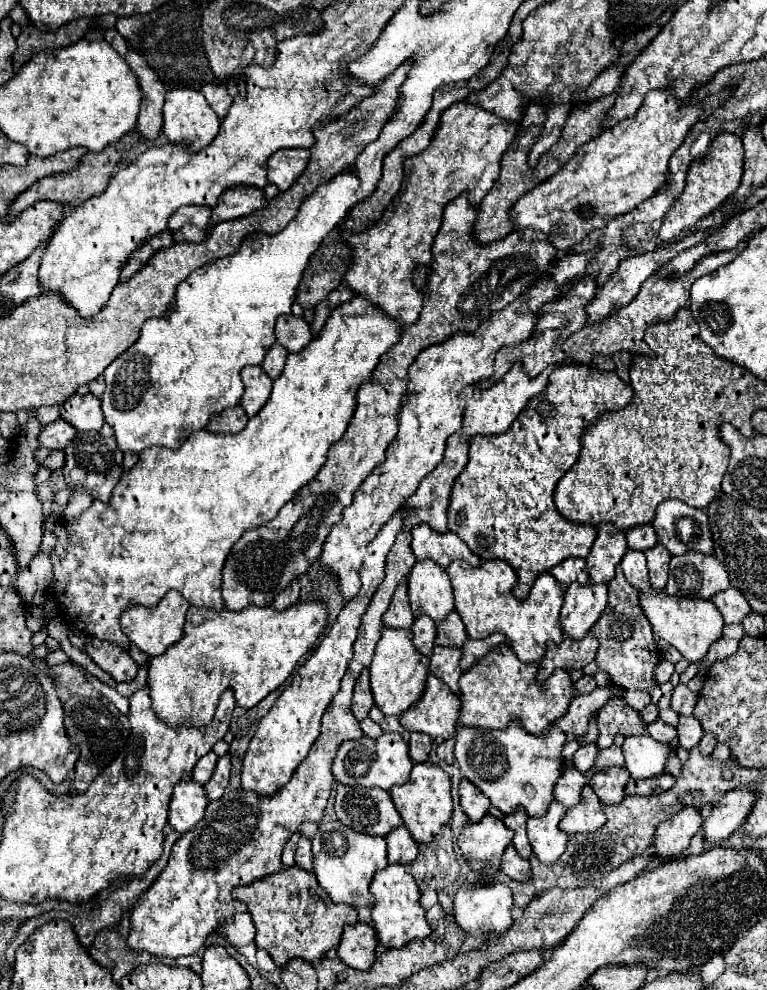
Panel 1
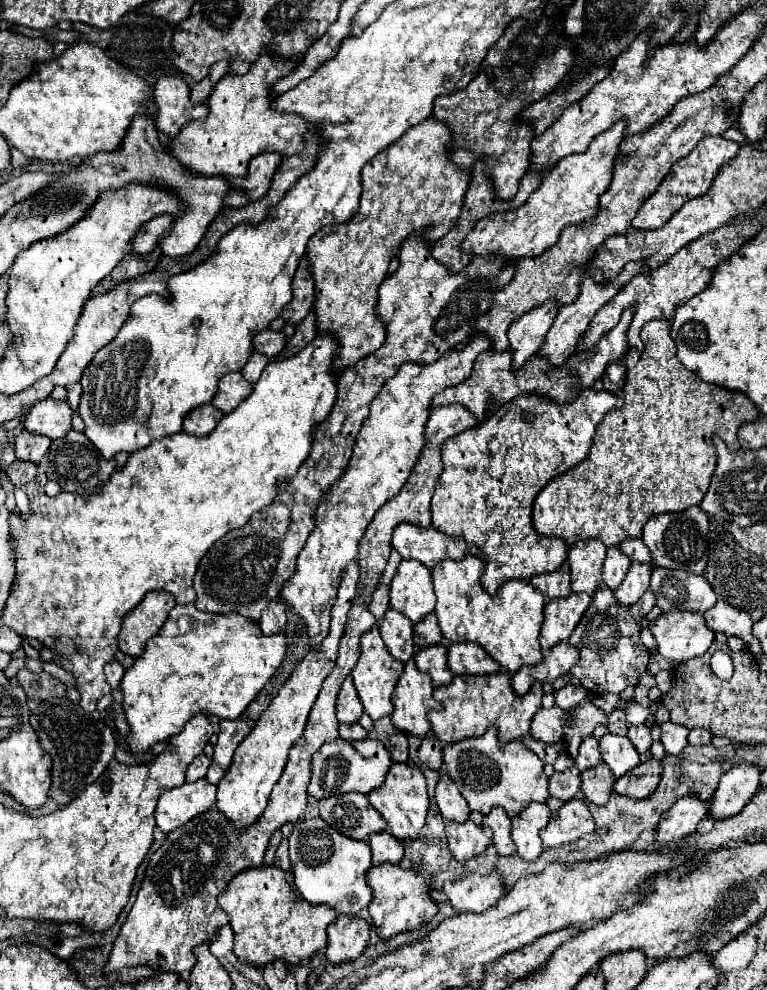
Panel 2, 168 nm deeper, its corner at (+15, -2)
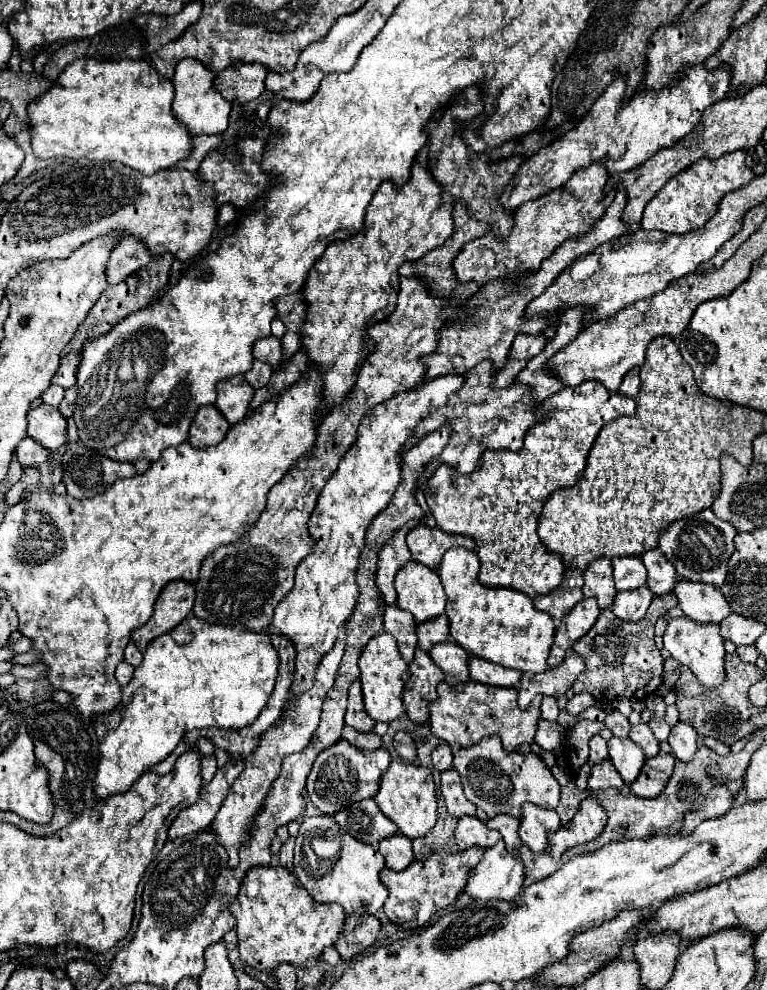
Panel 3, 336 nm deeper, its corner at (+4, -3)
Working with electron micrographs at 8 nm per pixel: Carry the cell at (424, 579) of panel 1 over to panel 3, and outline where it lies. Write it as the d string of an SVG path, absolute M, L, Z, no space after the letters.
M410 561L396 575L396 605L414 615L416 623L428 621L444 613L446 593L438 579L438 573L422 563Z

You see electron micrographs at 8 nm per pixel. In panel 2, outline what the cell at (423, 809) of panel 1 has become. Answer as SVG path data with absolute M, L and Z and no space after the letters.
M393 762L385 782L381 784L381 788L373 790L369 796L371 806L385 818L389 832L399 838L417 838L421 828L425 826L425 818L427 818L427 810L429 810L429 796L427 796L427 782L423 772L415 766L415 764L401 764L401 762Z

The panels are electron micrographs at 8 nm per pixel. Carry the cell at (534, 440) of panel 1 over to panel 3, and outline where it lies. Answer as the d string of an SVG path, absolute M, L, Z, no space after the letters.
M586 381L578 387L566 387L560 393L556 393L545 399L534 413L534 427L530 427L524 435L524 447L520 451L484 451L484 457L480 457L478 467L470 473L458 473L454 467L448 467L442 463L432 479L428 479L426 489L426 501L428 507L436 519L436 525L444 529L446 533L460 533L470 535L476 541L476 553L480 555L480 573L478 579L486 587L510 587L516 591L526 593L528 597L536 597L542 593L552 591L558 583L562 583L564 575L564 563L558 553L548 551L536 531L538 515L548 499L548 495L562 487L572 487L582 477L582 471L586 469L586 457L592 449L592 443L600 429L622 417L622 415L634 415L636 413L636 401L630 397L624 397L620 393L610 393L606 387L602 387L596 381Z

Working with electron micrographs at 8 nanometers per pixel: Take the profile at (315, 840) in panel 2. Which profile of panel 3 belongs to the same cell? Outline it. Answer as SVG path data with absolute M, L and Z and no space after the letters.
M316 815L308 817L300 825L300 833L296 837L296 849L294 849L294 875L300 879L304 889L314 897L318 903L340 903L348 915L374 915L378 909L382 909L388 889L380 883L380 869L384 867L384 857L378 849L372 845L356 841L352 835L348 835L344 829L338 827L334 817L330 815Z

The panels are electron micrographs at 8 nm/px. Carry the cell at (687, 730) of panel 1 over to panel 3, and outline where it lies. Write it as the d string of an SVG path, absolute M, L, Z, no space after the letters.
M678 723L672 727L668 743L676 759L690 761L698 749L698 733L688 723Z

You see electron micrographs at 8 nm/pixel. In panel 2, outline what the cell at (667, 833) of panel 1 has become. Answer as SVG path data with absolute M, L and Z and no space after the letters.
M697 794L681 796L669 812L661 816L655 840L663 846L673 844L697 830L697 824L709 816L709 806Z

